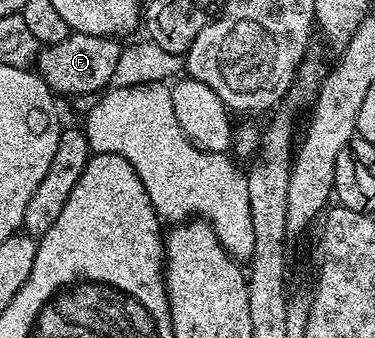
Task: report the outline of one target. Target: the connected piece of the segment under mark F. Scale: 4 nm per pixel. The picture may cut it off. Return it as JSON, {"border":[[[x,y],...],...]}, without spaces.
{"border":[[[72,32],[61,44],[43,46],[37,59],[37,73],[56,95],[95,96],[112,85],[117,60],[124,47],[114,37]]]}

